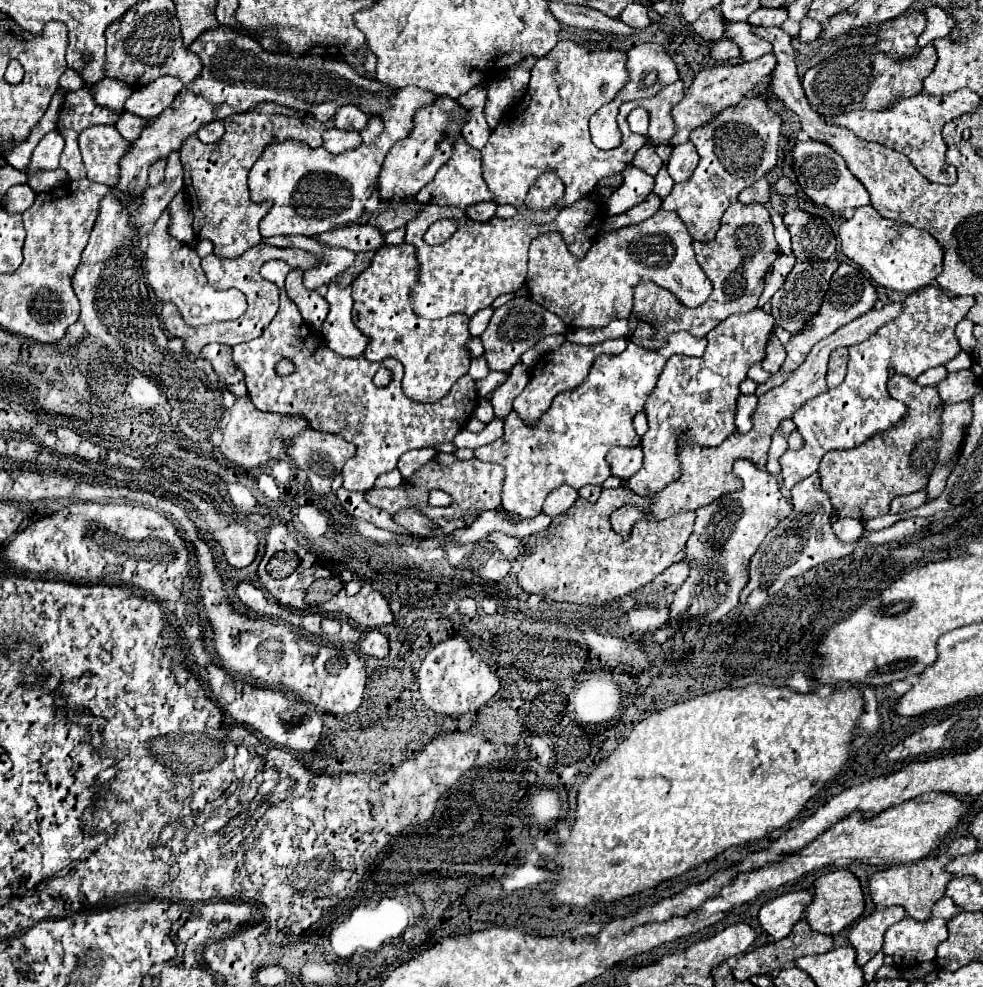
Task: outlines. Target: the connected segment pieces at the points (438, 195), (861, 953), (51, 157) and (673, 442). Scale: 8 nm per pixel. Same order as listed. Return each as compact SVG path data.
M458 140L454 154L448 160L448 164L444 164L436 172L436 178L424 190L420 190L416 194L416 200L419 203L454 204L462 210L468 208L468 206L474 206L478 202L492 200L492 194L488 192L488 186L482 178L482 154L480 154L480 150L468 146L464 140Z
M890 906L876 910L870 916L864 916L856 924L852 924L848 938L856 948L858 966L864 966L870 958L874 958L878 950L882 950L886 928L900 922L902 918L906 918L906 910L902 906Z
M56 130L48 132L38 142L38 146L34 148L30 164L26 168L26 174L38 174L38 172L46 172L46 170L58 168L58 158L60 158L62 148L64 148L64 138Z
M762 308L728 316L728 320L722 320L712 332L708 332L708 348L702 358L674 354L666 362L660 380L644 406L648 416L648 432L642 436L644 466L626 482L632 492L650 496L680 478L678 440L684 438L698 446L718 446L724 438L736 432L734 418L740 384L746 380L748 368L764 360L768 332L772 328L774 318Z

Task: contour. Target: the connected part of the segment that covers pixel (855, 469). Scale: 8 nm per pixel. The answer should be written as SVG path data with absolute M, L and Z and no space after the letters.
M894 374L890 378L888 392L908 406L904 424L900 428L892 428L892 432L886 432L884 436L874 436L860 448L828 452L820 462L818 476L822 480L822 490L826 490L826 494L830 496L834 512L840 518L850 516L858 520L870 520L884 516L888 514L892 498L900 494L912 494L928 484L926 474L916 474L910 468L910 452L914 444L918 444L918 440L938 434L944 402L934 386L920 386L900 374Z

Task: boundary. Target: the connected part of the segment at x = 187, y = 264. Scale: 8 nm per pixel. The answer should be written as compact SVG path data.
M166 208L162 216L156 220L154 228L148 232L148 247L146 248L145 271L148 286L154 290L158 300L162 302L174 302L184 316L184 320L190 326L200 326L208 322L220 322L220 320L234 320L244 314L246 308L246 296L240 290L214 290L204 276L204 270L200 268L200 256L196 250L176 240L170 232L170 210Z

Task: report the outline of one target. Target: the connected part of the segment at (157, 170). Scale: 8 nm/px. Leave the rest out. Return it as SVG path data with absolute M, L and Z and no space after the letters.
M160 160L150 166L150 186L158 186L160 180L164 180L164 168L166 168L166 160Z

